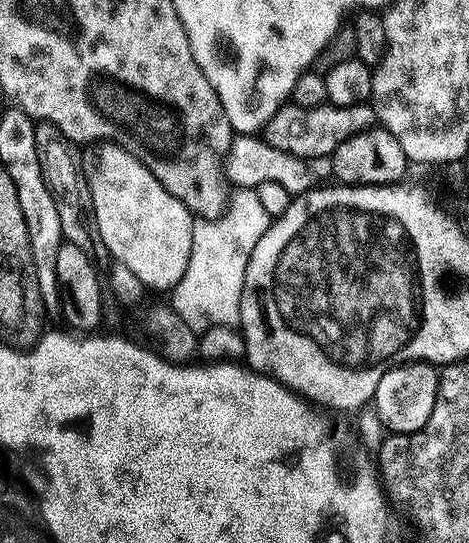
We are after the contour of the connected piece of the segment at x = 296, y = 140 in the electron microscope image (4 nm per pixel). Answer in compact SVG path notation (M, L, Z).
M370 103L351 106L330 106L319 108L299 108L292 104L280 106L265 125L263 137L271 148L279 148L279 152L287 152L291 156L302 160L315 157L332 156L335 148L343 144L343 140L351 140L351 136L361 131L376 127L377 114Z

